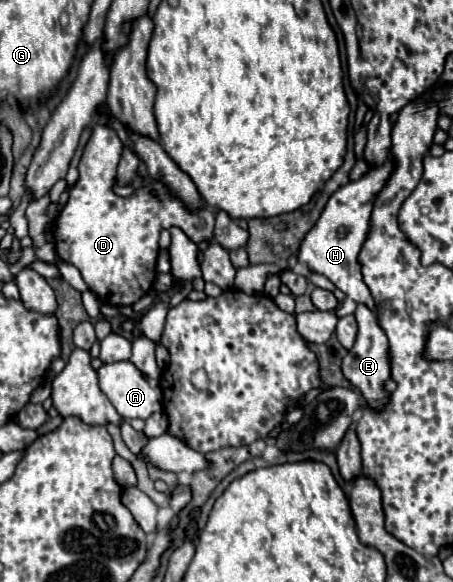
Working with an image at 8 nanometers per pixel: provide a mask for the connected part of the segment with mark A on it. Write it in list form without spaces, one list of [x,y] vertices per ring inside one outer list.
[[[129,361],[109,363],[109,365],[103,365],[97,373],[99,373],[101,391],[113,403],[113,407],[117,409],[117,413],[121,417],[125,417],[125,419],[147,419],[151,413],[163,409],[159,381],[145,377],[133,363],[129,363]]]

